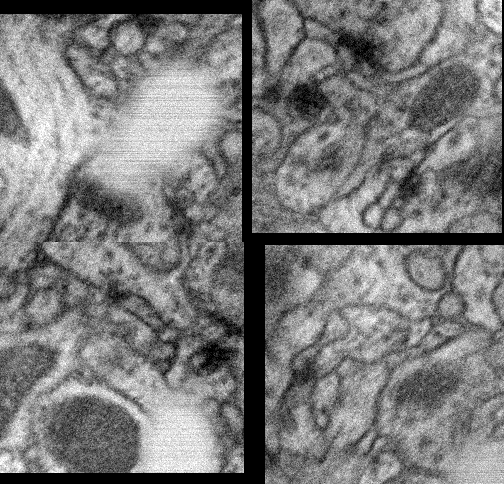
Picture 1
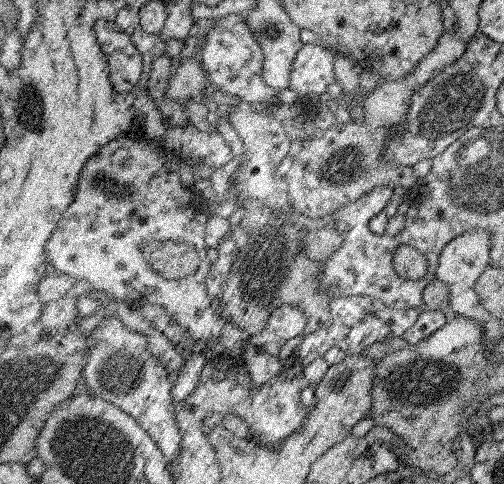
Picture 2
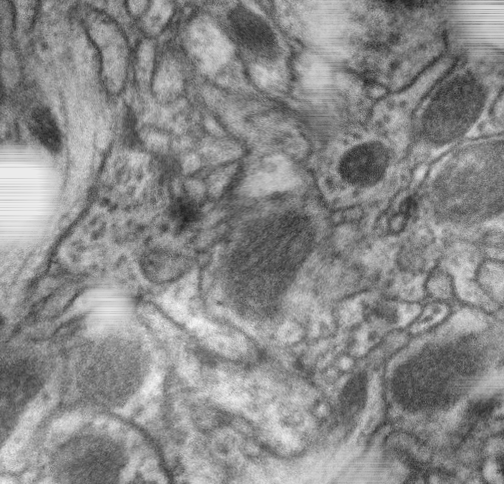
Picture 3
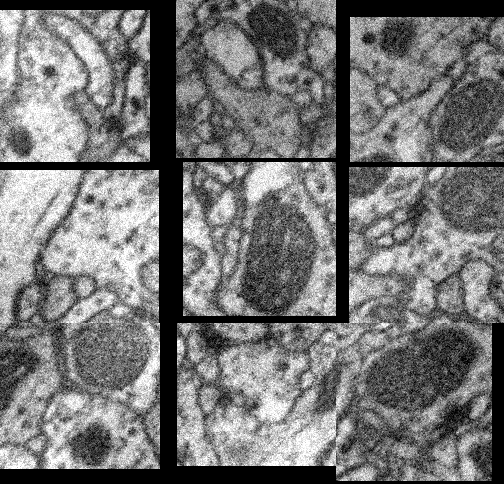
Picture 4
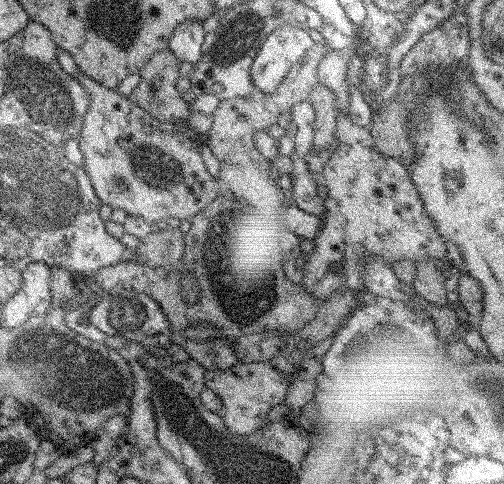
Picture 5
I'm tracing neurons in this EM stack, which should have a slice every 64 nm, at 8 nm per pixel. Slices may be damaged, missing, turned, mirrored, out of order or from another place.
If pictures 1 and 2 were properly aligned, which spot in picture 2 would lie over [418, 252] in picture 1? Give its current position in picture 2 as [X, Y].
[405, 244]

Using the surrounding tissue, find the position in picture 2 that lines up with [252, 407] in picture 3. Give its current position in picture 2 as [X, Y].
[242, 402]

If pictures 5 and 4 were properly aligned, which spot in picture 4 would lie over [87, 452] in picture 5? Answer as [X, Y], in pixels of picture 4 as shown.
[404, 449]

